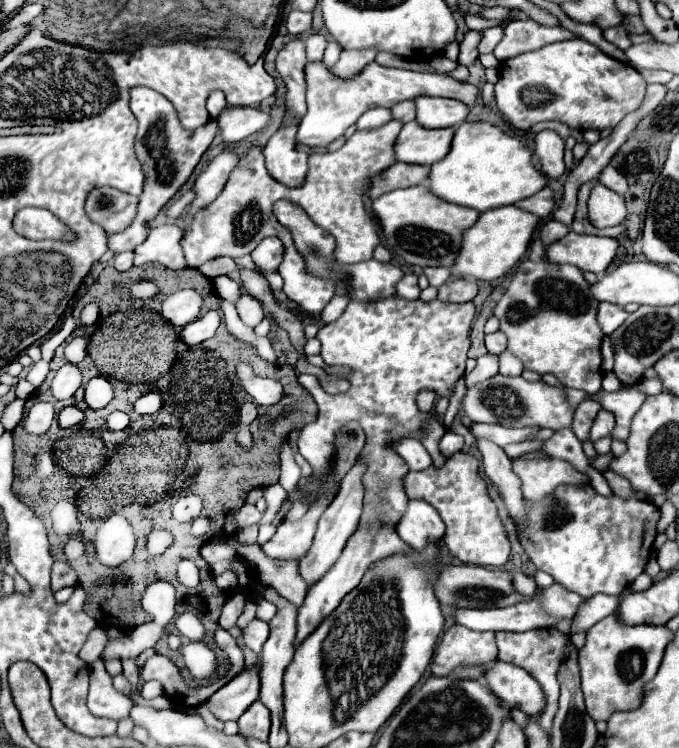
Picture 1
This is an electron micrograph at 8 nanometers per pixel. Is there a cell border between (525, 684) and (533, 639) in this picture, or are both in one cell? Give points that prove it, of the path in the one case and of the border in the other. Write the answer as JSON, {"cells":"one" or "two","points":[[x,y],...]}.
{"cells":"two","points":[[497,659],[523,668],[542,687],[546,695],[545,706],[535,718]]}

